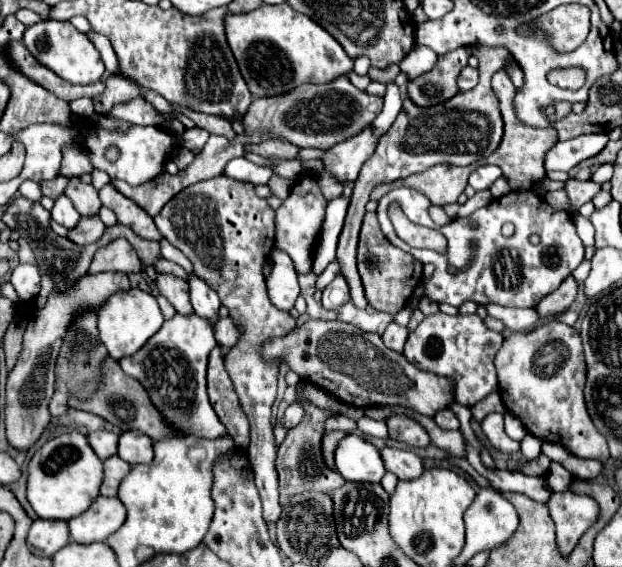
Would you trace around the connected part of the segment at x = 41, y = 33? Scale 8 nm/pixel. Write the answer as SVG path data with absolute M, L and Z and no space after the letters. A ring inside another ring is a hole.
M41 21L37 25L31 25L25 31L23 43L41 65L47 65L53 73L75 85L95 83L105 73L105 65L101 61L101 53L97 51L97 47L69 21Z

